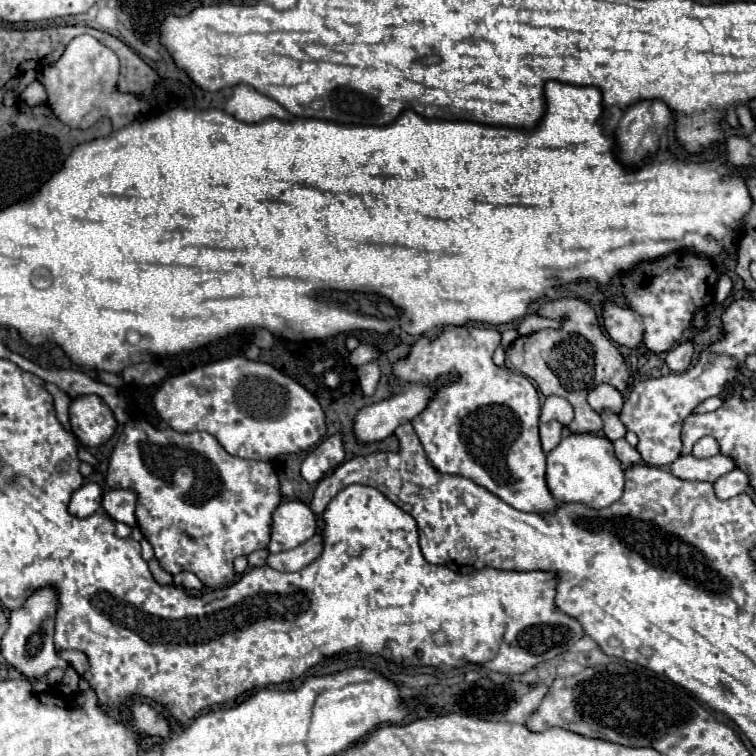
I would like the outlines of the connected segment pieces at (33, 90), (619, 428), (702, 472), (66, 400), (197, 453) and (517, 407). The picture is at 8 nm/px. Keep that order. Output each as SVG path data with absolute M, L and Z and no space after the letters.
M30 84L22 94L22 102L28 104L28 106L40 106L40 104L46 102L44 98L46 98L46 94L38 84Z
M604 408L604 410L600 412L600 418L602 418L602 422L604 422L604 436L610 438L612 442L618 440L618 438L622 438L622 436L626 434L626 426L620 422L618 414L614 414L612 410Z
M716 454L710 458L694 458L694 456L680 456L676 464L670 466L672 474L680 480L690 480L690 482L714 482L716 478L724 476L726 472L734 470L736 466L728 456Z
M47 383L44 387L50 392L54 400L54 408L59 422L63 425L66 431L72 433L69 424L69 405L71 402L70 397L59 389L55 384Z
M132 420L124 426L114 452L110 456L110 464L108 464L108 474L106 474L106 482L110 488L114 490L132 490L138 496L136 502L136 520L138 526L144 534L144 538L152 544L156 560L162 564L162 568L170 574L178 574L178 572L194 572L204 586L208 588L224 588L228 584L232 584L236 580L236 572L234 572L234 558L236 556L248 556L256 550L262 550L268 546L270 542L270 530L272 530L272 512L278 508L278 504L282 502L282 494L280 494L280 482L276 488L276 472L268 462L256 462L256 460L244 460L238 456L232 456L228 452L224 452L224 448L218 444L218 440L208 434L208 432L176 432L172 428L154 428L152 424L144 422L144 420Z
M448 326L432 342L418 340L408 358L394 366L396 380L406 382L434 382L442 374L458 374L460 382L452 386L440 386L438 396L428 404L428 408L412 420L412 426L422 442L422 448L440 474L464 476L478 486L486 488L506 504L522 512L532 514L554 514L558 502L550 494L544 474L546 474L546 454L540 446L538 416L540 400L532 382L508 368L500 368L492 362L494 350L500 346L498 330L482 330L484 326Z

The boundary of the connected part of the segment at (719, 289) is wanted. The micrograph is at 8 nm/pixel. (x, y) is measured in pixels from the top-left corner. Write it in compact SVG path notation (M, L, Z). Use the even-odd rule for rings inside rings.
M722 274L720 280L718 280L718 286L716 286L716 296L714 296L714 302L716 304L722 304L724 300L731 294L732 282L728 278L728 274Z

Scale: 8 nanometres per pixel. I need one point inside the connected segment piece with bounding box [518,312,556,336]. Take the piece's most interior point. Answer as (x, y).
(533, 322)

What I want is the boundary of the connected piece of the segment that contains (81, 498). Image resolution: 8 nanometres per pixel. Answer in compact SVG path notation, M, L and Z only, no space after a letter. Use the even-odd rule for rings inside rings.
M88 482L72 494L70 504L68 504L68 512L76 518L88 518L100 510L100 500L102 500L100 486L94 482Z

